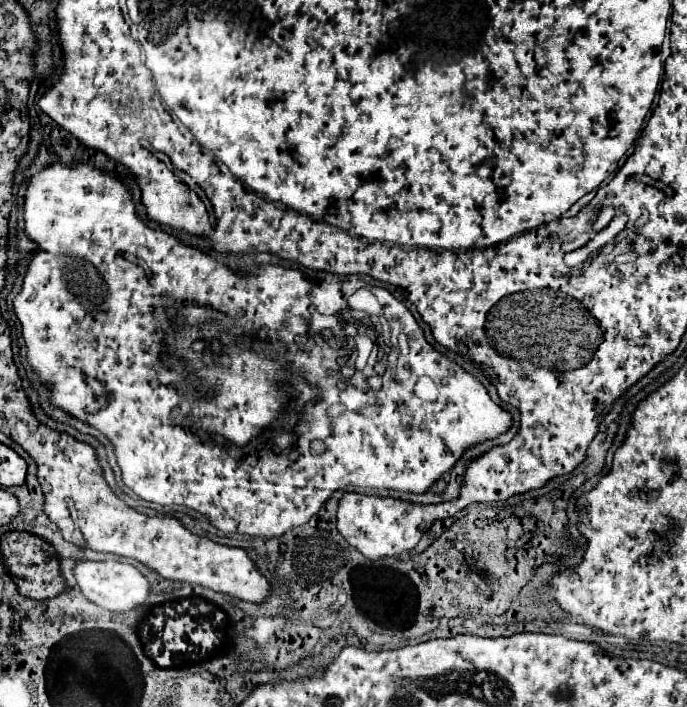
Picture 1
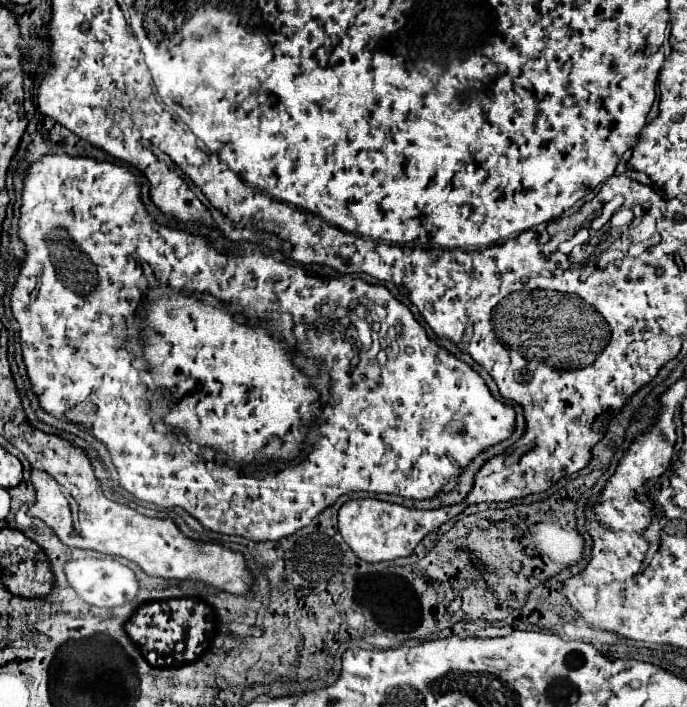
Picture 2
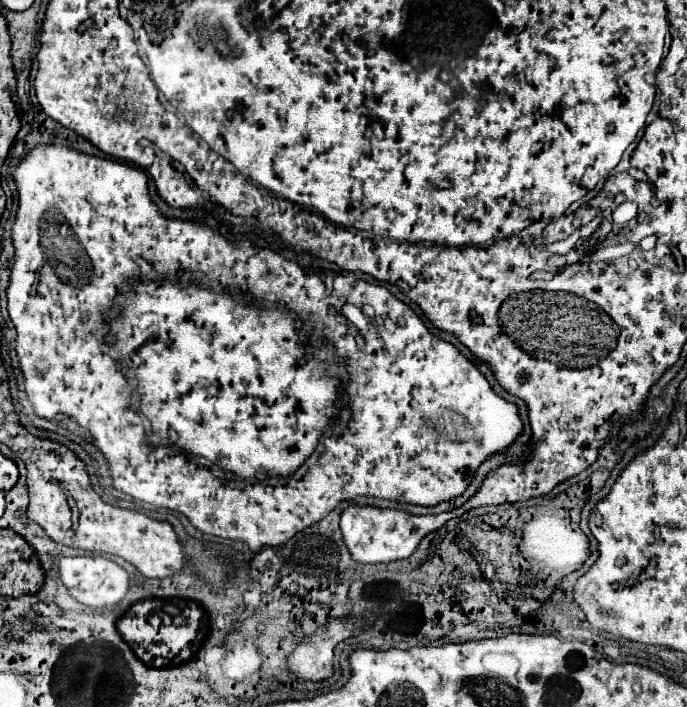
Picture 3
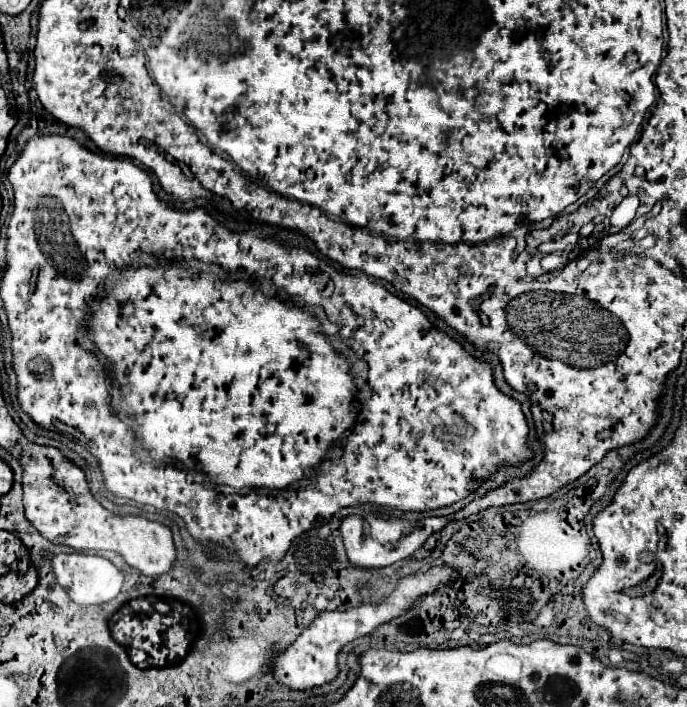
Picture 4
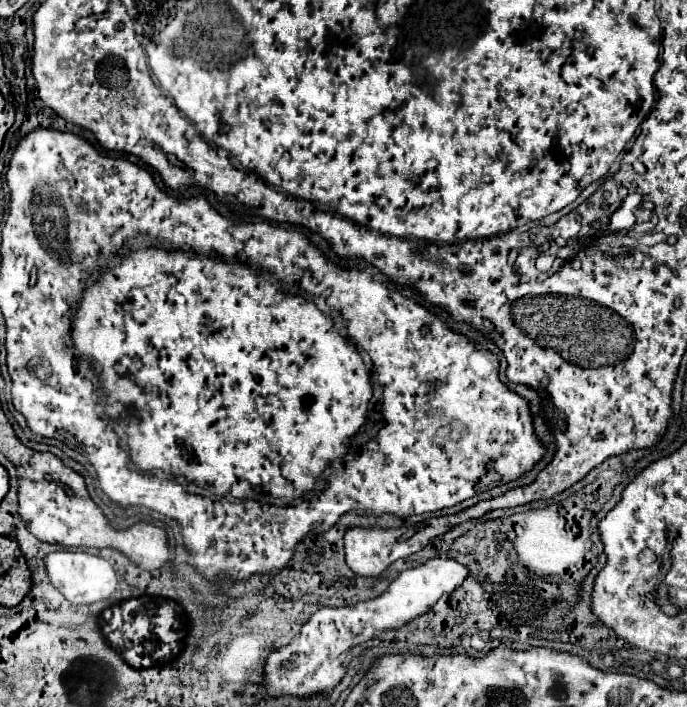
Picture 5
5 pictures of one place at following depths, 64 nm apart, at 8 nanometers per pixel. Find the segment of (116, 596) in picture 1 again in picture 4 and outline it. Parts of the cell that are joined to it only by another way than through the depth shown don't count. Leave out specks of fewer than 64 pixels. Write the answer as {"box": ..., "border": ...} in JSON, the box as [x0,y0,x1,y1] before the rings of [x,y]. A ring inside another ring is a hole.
{"box":[52,554,124,606],"border":[[[58,554],[52,560],[52,568],[54,568],[56,580],[76,604],[82,604],[82,606],[104,604],[114,600],[122,592],[124,574],[108,558],[94,556],[94,554]]]}

